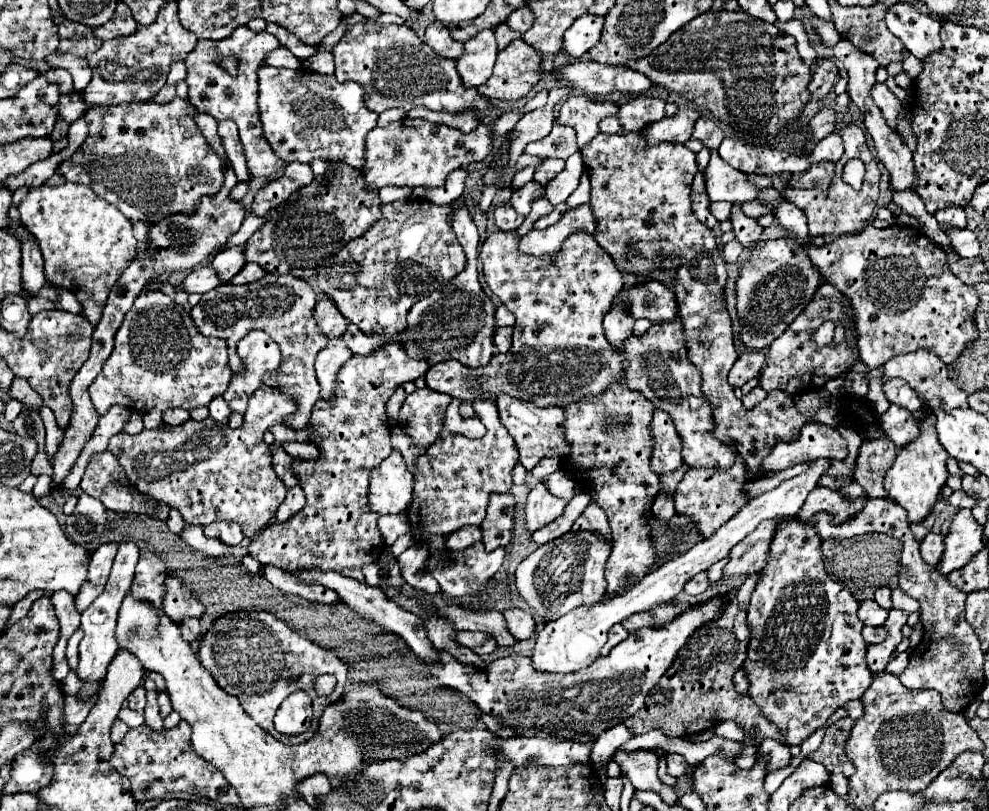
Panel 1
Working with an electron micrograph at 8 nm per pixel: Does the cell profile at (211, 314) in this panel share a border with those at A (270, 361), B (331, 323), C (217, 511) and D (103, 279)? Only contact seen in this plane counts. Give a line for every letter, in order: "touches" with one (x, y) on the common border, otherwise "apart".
A: touches (272, 339)
B: touches (316, 322)
C: touches (285, 394)
D: apart

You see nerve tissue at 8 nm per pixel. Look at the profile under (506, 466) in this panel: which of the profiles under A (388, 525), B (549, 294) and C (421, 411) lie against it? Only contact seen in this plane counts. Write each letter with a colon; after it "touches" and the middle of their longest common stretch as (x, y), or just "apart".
A: touches (408, 521)
B: touches (483, 396)
C: touches (432, 442)

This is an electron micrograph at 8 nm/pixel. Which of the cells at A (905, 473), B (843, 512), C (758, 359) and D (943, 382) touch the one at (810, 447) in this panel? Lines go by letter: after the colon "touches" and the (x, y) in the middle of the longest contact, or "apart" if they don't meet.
A: apart
B: apart
C: apart
D: apart

